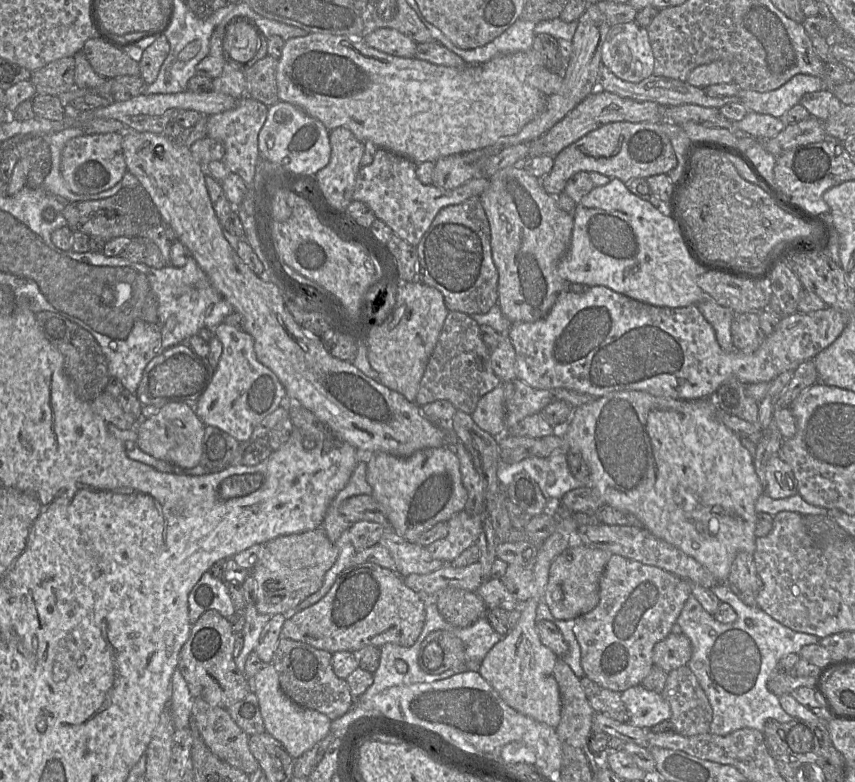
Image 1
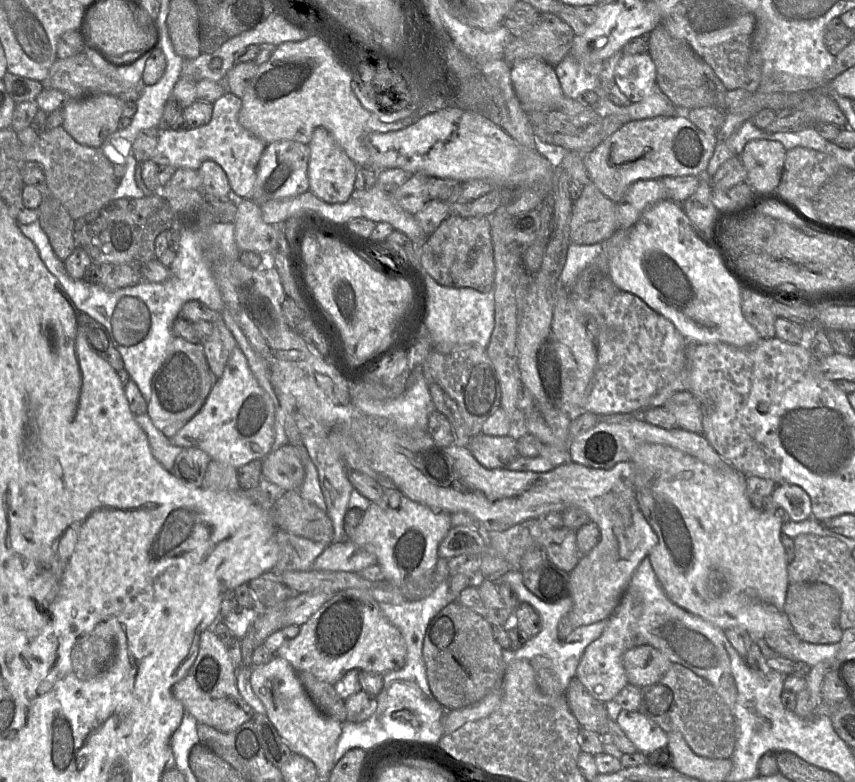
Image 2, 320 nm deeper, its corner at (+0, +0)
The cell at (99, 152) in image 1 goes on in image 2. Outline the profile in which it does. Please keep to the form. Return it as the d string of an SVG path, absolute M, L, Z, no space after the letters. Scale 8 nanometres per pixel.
M226 92L213 104L212 118L206 125L194 129L161 130L158 144L150 160L158 165L197 170L206 160L219 164L227 175L232 192L245 199L252 199L256 182L257 165L266 144L245 129L239 122L241 98Z

